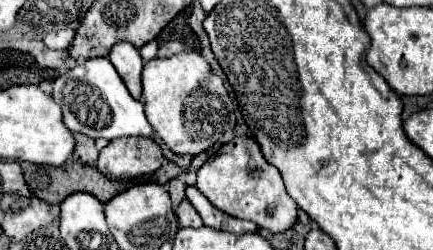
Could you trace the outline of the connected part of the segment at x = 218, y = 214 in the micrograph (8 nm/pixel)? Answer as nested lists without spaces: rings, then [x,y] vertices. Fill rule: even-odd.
[[[195,186],[187,188],[187,200],[195,206],[195,210],[199,212],[199,216],[203,218],[203,224],[215,230],[223,230],[223,232],[231,232],[231,234],[255,234],[259,232],[259,228],[249,222],[249,220],[237,220],[237,218],[229,218],[229,214],[223,214],[221,210],[217,210],[205,196],[199,194],[199,190]]]

